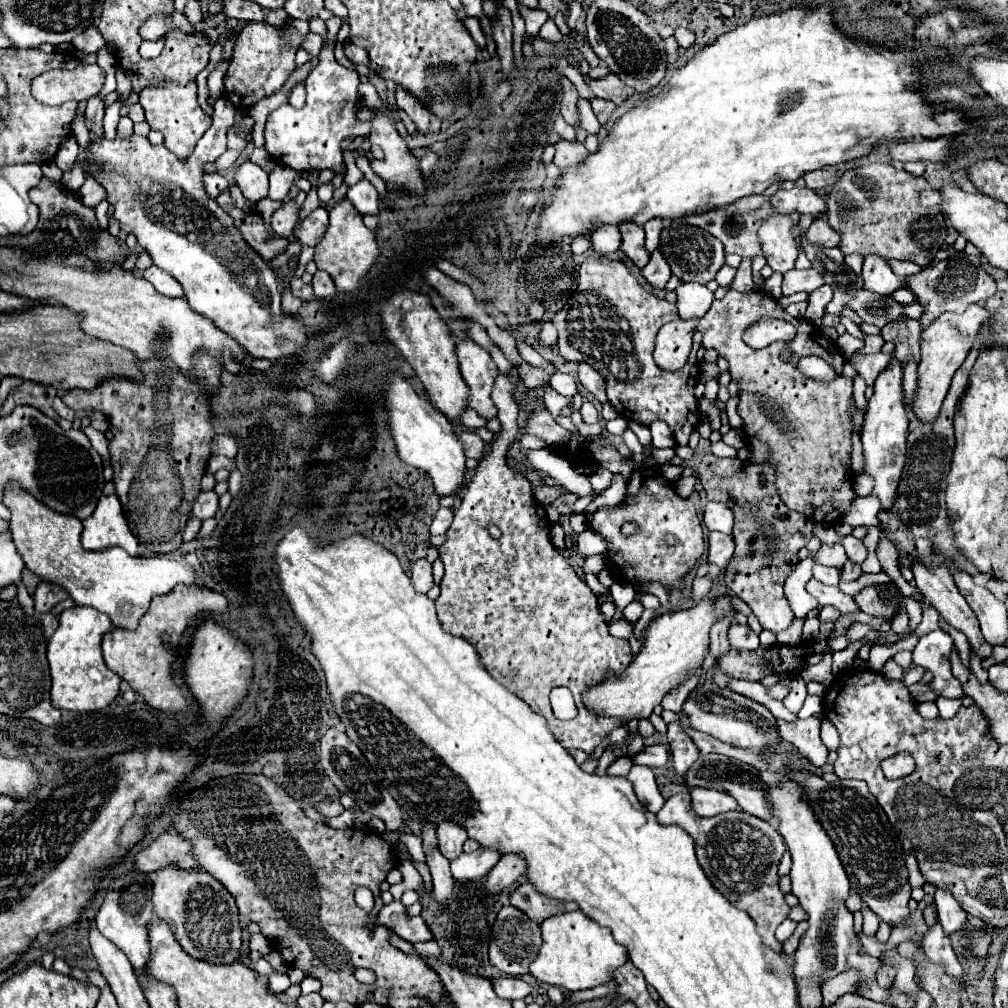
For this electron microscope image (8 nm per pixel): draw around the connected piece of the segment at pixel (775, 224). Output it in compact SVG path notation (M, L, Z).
M796 212L790 214L770 214L766 220L762 220L762 226L758 230L760 248L764 258L768 260L768 266L776 272L788 272L794 268L798 250L796 242L790 234L790 228L798 222Z

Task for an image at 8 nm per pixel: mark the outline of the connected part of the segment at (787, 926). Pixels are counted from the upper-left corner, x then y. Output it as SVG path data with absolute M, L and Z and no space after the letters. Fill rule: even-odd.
M784 920L784 922L776 928L776 938L778 938L778 942L786 942L786 940L792 936L794 928L796 928L796 922L792 922L792 920Z

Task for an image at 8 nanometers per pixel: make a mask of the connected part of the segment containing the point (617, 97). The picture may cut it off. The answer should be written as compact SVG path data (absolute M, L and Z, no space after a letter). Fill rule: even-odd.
M584 74L584 82L590 86L590 90L594 92L594 96L598 98L608 98L614 104L620 104L628 94L632 94L632 90L616 76L616 74L606 74L604 78L590 78L588 74Z

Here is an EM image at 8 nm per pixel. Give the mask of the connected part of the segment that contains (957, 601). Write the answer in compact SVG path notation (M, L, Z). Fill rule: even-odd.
M916 560L916 562L912 562L912 572L914 572L914 580L916 580L916 586L918 586L920 594L938 610L938 614L944 618L944 622L948 622L952 628L960 630L968 638L972 652L978 658L992 656L992 646L988 646L988 642L984 642L984 638L980 634L980 628L978 628L978 622L976 622L976 616L972 614L972 608L968 606L964 596L958 592L956 584L954 584L954 578L948 574L948 570L944 570L944 568L928 570L928 568L920 566L920 562Z

